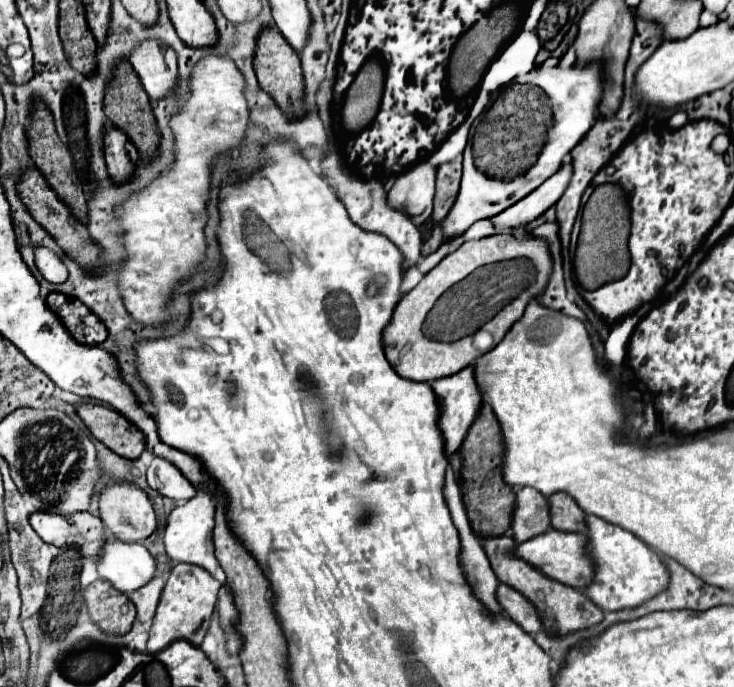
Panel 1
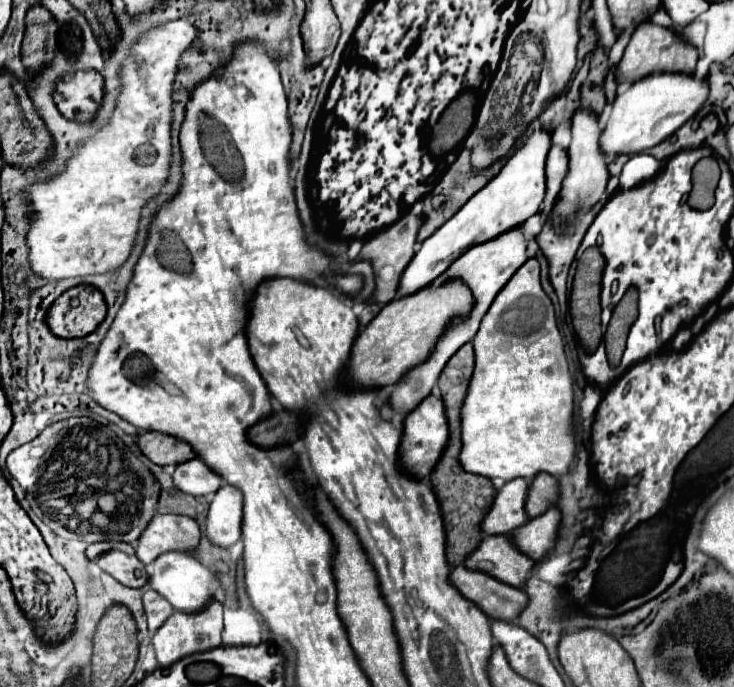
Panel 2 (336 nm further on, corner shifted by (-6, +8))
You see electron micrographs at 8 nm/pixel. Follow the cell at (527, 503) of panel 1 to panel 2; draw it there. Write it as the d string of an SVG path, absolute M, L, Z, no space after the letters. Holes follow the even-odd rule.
M516 478L508 484L504 484L482 520L482 532L484 534L512 534L516 528L524 526L530 518L524 510L528 494L528 482L524 478Z

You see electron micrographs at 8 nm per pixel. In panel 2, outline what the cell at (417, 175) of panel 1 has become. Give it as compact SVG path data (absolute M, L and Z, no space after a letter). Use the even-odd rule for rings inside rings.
M406 212L394 224L390 224L384 230L380 230L380 232L372 234L370 238L366 238L358 260L370 260L372 266L374 266L374 272L376 272L376 292L374 292L374 298L372 298L374 302L386 304L394 298L400 276L406 270L406 266L410 264L410 260L414 258L414 244L416 244L416 236L418 236L420 226L422 226L422 216Z

